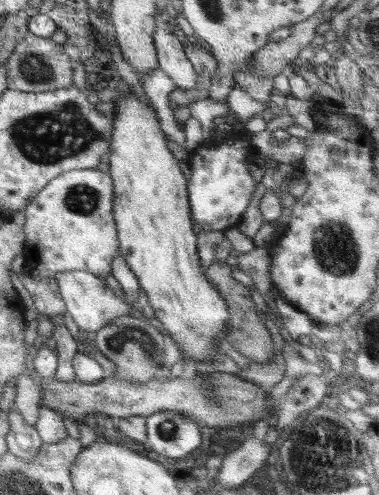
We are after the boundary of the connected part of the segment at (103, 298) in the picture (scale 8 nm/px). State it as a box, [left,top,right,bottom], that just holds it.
[55,270,140,336]

